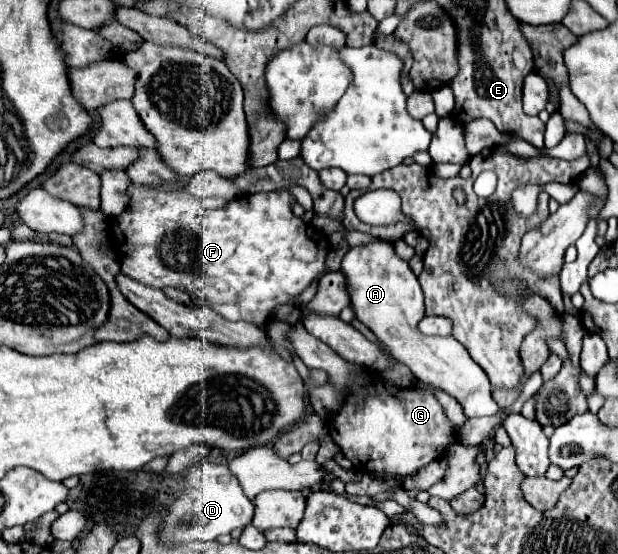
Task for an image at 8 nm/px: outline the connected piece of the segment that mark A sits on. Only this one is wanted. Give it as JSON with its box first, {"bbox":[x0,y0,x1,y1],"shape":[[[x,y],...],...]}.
{"bbox":[341,241,503,417],"shape":[[[381,241],[351,247],[343,259],[341,271],[349,283],[355,317],[377,335],[379,343],[389,349],[391,357],[405,363],[419,381],[437,385],[455,397],[467,417],[497,415],[503,411],[491,397],[489,377],[455,337],[435,337],[419,331],[417,325],[425,317],[423,293],[409,263],[397,257],[391,243]]]}

